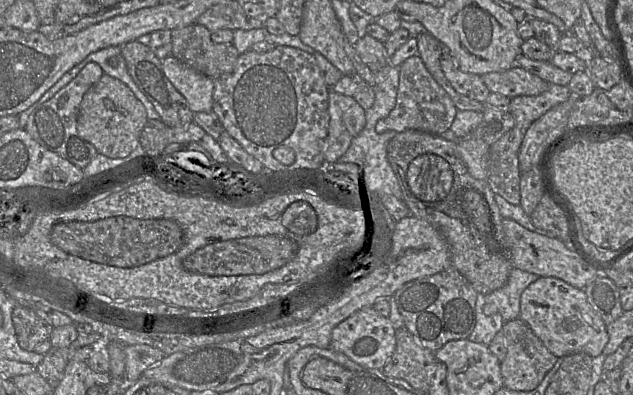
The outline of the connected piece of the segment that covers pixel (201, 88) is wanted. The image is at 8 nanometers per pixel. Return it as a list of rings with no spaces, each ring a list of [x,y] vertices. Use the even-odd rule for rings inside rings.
[[[172,55],[162,59],[161,65],[164,75],[184,97],[193,114],[212,111],[214,79],[185,65]]]

